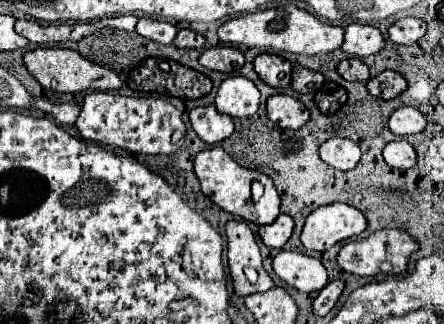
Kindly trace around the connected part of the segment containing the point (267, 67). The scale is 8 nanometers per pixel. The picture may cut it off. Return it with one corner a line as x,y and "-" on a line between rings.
257,55
255,57
255,71
259,75
259,79
271,87
289,87
291,85
291,69
293,65
279,57
279,55

